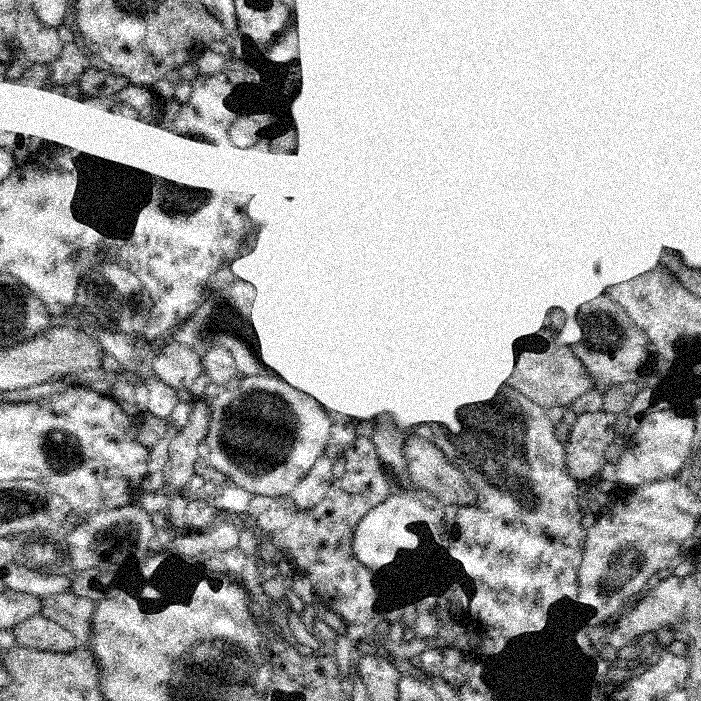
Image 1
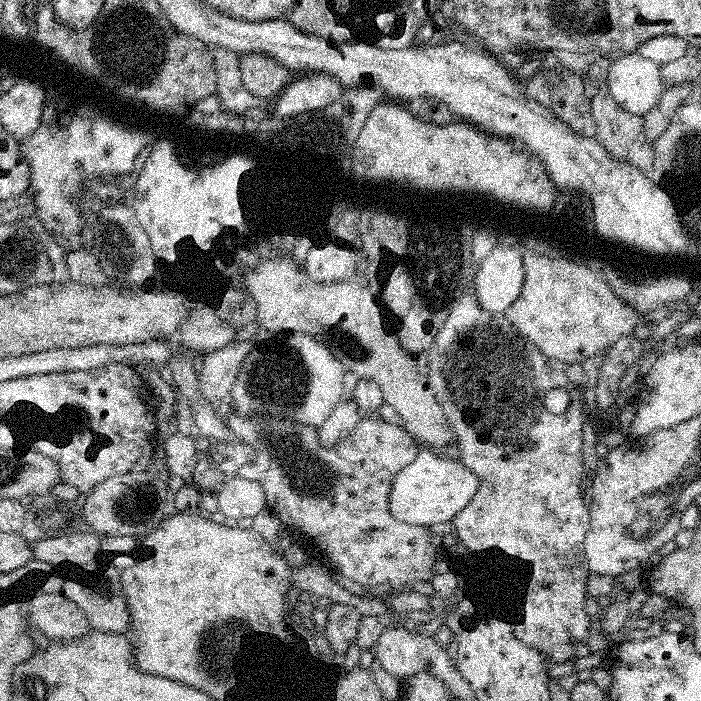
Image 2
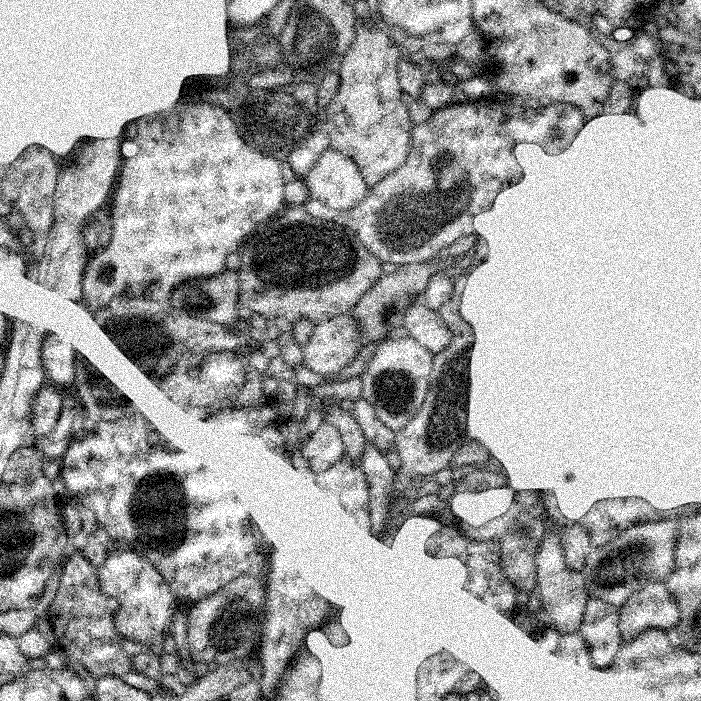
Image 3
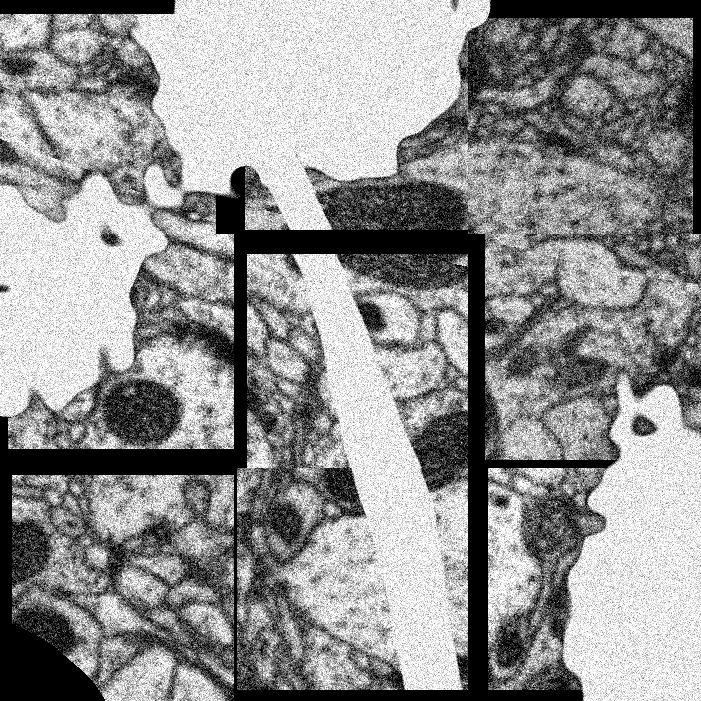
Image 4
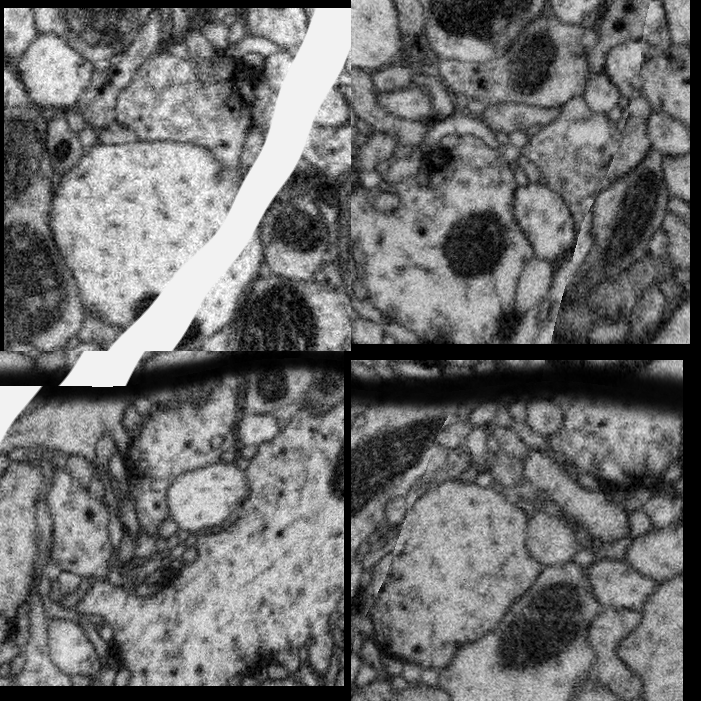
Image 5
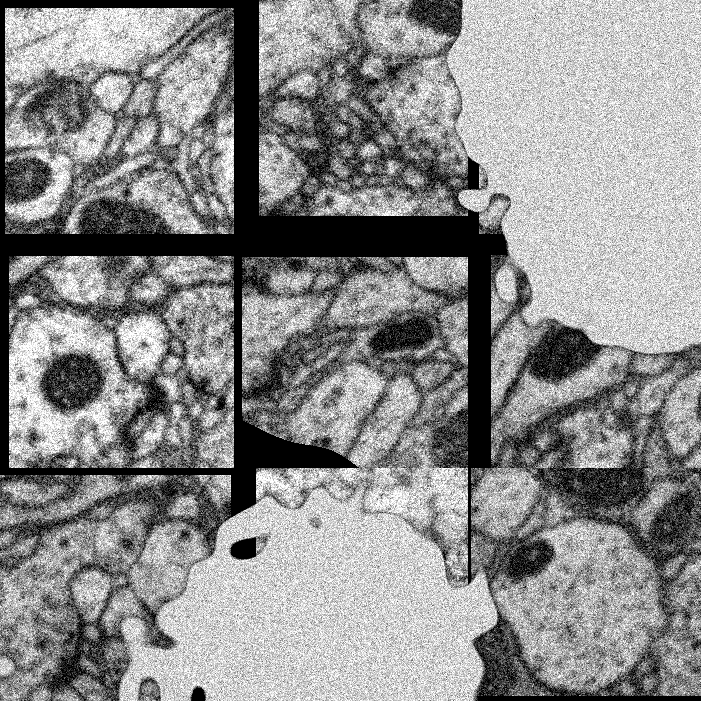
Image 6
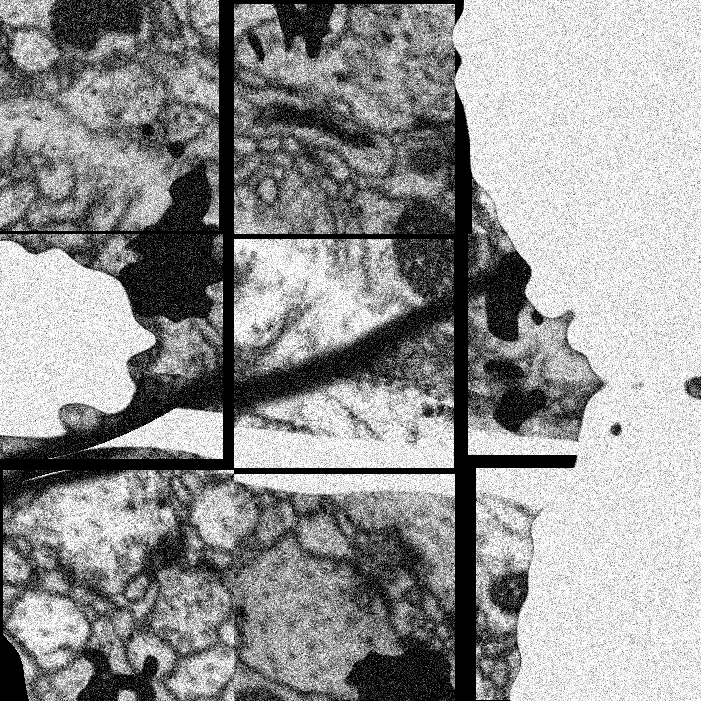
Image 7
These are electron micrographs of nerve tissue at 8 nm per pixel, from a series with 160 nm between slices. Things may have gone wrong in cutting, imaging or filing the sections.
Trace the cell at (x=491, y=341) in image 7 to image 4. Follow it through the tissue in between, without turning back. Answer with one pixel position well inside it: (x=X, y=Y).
(x=514, y=310)

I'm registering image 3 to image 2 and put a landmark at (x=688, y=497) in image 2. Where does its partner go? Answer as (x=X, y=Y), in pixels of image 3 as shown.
(x=542, y=0)

